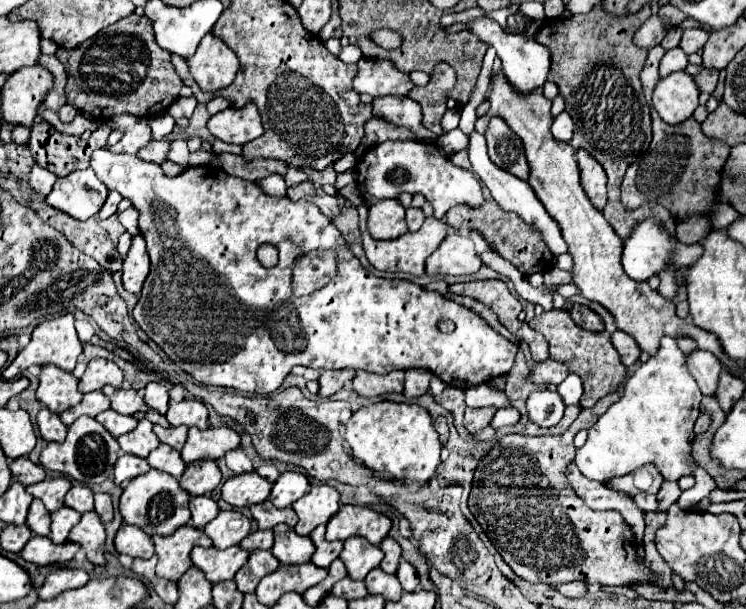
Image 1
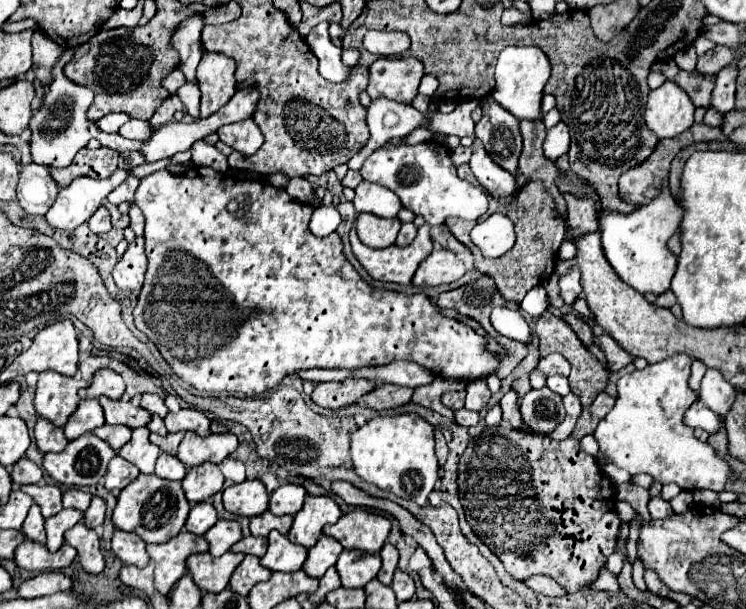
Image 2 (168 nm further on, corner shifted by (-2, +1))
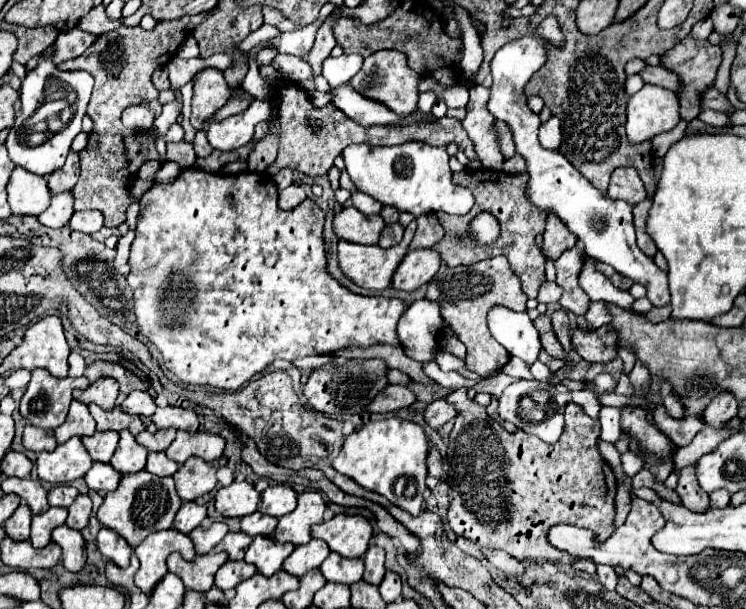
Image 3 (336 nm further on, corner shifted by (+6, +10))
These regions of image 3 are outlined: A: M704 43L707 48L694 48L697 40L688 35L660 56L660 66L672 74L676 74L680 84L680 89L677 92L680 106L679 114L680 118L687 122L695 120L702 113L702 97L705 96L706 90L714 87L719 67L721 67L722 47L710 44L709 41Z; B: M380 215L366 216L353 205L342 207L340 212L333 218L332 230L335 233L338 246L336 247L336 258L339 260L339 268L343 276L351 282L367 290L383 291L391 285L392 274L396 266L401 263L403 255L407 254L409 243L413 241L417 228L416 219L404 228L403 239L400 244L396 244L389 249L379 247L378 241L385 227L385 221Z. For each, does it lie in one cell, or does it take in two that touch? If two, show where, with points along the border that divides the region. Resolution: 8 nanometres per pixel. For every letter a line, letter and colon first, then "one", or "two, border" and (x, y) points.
A: one
B: two, border (340, 241), (342, 239), (353, 243), (377, 245)

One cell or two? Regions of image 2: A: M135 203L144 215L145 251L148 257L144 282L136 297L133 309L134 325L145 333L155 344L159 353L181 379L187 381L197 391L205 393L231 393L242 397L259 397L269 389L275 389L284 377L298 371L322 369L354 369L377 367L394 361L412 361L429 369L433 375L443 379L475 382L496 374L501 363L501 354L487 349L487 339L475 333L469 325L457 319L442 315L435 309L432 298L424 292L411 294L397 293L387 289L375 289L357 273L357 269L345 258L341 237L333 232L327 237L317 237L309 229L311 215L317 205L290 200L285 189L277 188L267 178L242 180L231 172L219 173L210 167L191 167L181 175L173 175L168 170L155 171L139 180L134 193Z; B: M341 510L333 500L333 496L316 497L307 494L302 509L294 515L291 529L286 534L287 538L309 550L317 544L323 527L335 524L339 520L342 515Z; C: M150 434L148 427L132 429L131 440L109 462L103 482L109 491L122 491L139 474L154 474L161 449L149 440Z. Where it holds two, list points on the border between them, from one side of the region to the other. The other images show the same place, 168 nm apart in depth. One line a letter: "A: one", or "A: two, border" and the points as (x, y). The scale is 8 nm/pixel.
A: one
B: one
C: two, border (118, 454), (132, 462), (140, 473)

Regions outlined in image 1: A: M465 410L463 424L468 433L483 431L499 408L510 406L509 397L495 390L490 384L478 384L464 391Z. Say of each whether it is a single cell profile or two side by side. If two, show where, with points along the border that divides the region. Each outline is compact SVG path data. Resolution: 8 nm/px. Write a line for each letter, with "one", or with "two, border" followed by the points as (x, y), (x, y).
A: two, border (467, 407), (494, 406), (497, 409)

